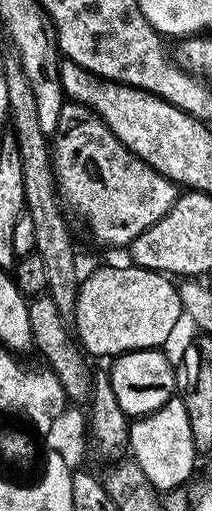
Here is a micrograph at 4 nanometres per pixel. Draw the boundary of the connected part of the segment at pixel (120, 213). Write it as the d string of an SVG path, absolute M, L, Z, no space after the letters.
M74 108L73 117L61 117L57 125L61 130L57 138L52 138L51 152L53 175L56 178L56 192L66 206L70 205L77 213L85 216L87 224L93 228L93 233L105 245L132 246L133 241L143 231L150 229L173 206L179 196L176 184L167 183L166 179L143 162L128 147L116 138L96 113L90 108Z

